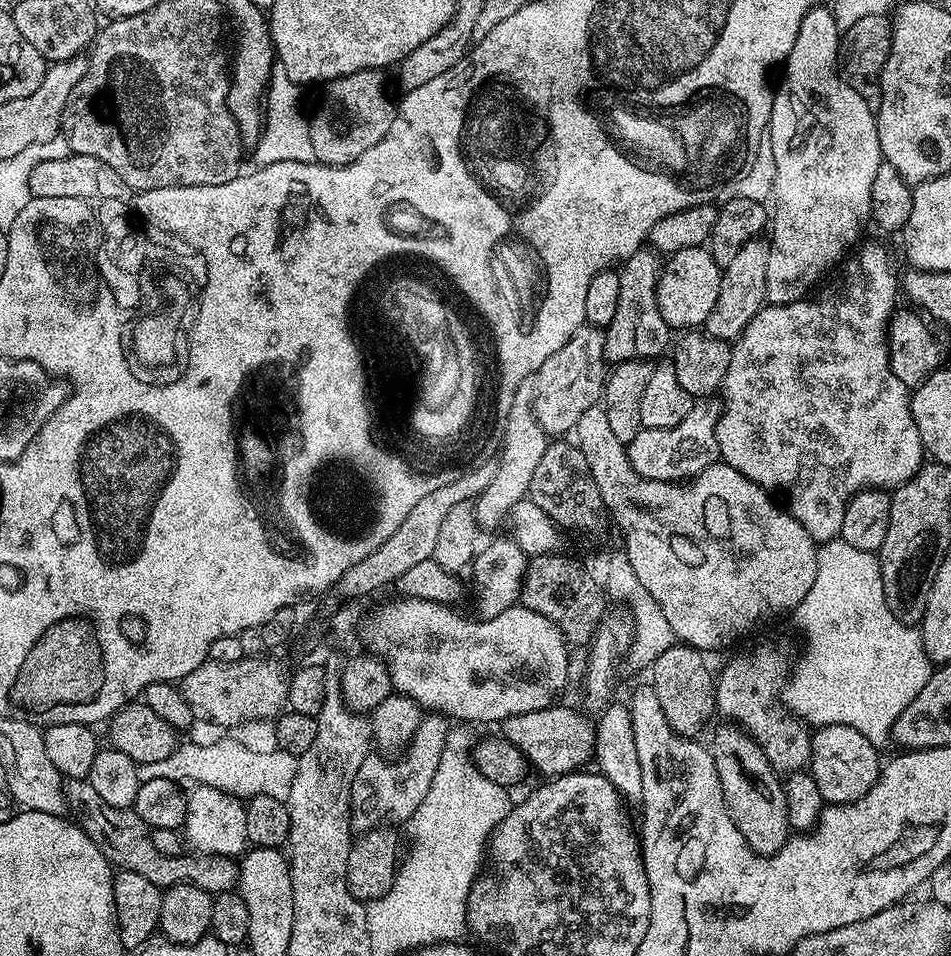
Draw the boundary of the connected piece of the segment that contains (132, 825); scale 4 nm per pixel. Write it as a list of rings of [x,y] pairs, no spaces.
[[[88,779],[68,780],[64,785],[64,802],[67,811],[73,812],[71,815],[75,823],[79,824],[80,829],[99,846],[108,863],[117,869],[142,874],[142,878],[150,878],[150,882],[154,882],[154,886],[161,890],[171,888],[177,882],[191,882],[213,894],[230,892],[237,887],[240,866],[233,857],[221,856],[211,862],[205,862],[195,855],[192,857],[188,856],[189,854],[162,854],[154,847],[148,825],[137,817],[135,811],[132,808],[106,806],[106,802],[102,802],[102,798],[96,793],[94,786],[90,786]]]

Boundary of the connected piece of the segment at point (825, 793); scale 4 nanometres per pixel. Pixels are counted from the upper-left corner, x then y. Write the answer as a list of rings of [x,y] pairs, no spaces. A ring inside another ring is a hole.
[[[821,724],[812,732],[812,759],[810,761],[810,771],[814,782],[820,791],[821,801],[825,805],[829,804],[852,804],[858,798],[862,798],[874,786],[874,782],[880,776],[882,759],[878,753],[877,745],[866,738],[864,732],[854,730],[854,726],[845,724]]]

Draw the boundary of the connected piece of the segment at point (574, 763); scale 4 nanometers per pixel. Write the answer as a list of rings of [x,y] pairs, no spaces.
[[[557,702],[550,708],[539,708],[526,714],[507,716],[502,721],[502,735],[509,740],[525,758],[533,769],[541,768],[545,777],[552,778],[557,774],[575,772],[583,769],[584,764],[593,759],[595,750],[596,729],[593,721],[588,721],[580,712],[572,708],[563,708]]]

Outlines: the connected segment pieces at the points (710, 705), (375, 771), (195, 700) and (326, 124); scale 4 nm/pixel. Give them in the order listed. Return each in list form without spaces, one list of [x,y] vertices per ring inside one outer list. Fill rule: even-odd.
[[[676,642],[672,648],[658,656],[650,665],[652,680],[650,687],[656,691],[658,706],[666,714],[666,722],[679,734],[689,738],[699,737],[708,719],[716,712],[716,682],[714,672],[704,661],[705,653],[683,642]]]
[[[428,714],[421,719],[412,740],[403,749],[404,764],[391,764],[388,761],[391,759],[380,754],[369,754],[366,757],[362,766],[358,766],[358,774],[354,774],[354,786],[348,796],[353,829],[379,828],[387,821],[384,820],[387,816],[392,820],[404,821],[413,816],[418,806],[422,806],[422,798],[426,798],[430,782],[434,782],[449,731],[449,721],[443,715]]]
[[[256,656],[236,662],[216,662],[207,659],[179,681],[181,694],[190,702],[190,710],[197,721],[217,724],[220,728],[236,728],[251,720],[264,720],[280,715],[288,698],[288,679],[284,668],[276,660]]]
[[[379,71],[355,72],[323,85],[324,97],[320,109],[310,116],[310,142],[314,145],[316,160],[321,164],[353,164],[397,123],[396,108],[380,87],[384,80]]]

